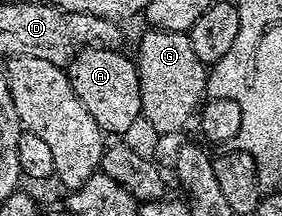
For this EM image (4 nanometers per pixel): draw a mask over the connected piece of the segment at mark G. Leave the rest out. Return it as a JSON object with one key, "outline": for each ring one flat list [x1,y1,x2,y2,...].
{"outline":[[147,30,139,40,139,53,133,56,141,86,142,119,155,132,171,136,179,132,200,111,207,96,208,65,197,58,186,32]]}

